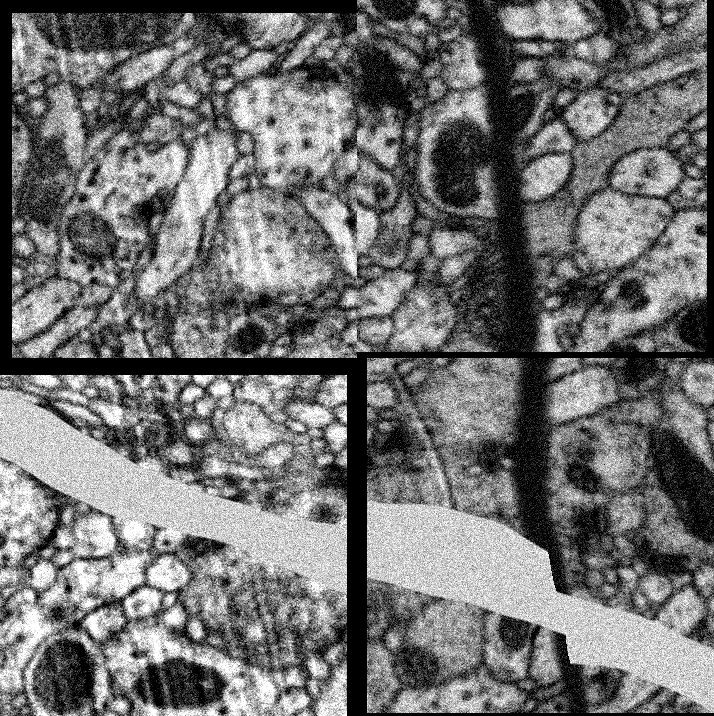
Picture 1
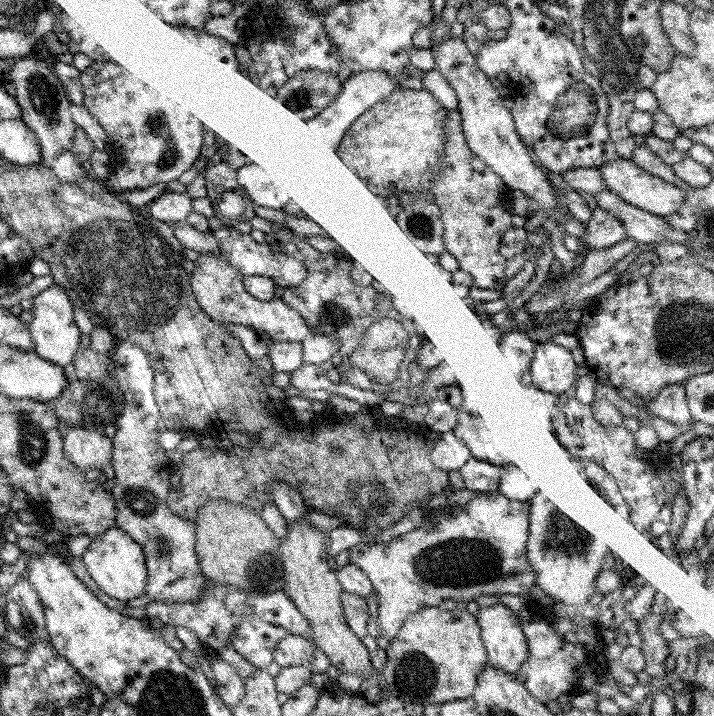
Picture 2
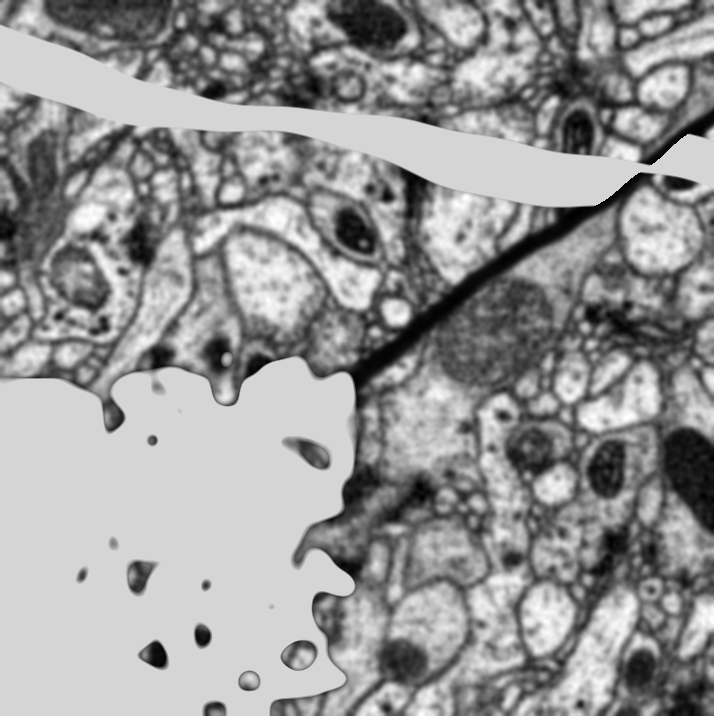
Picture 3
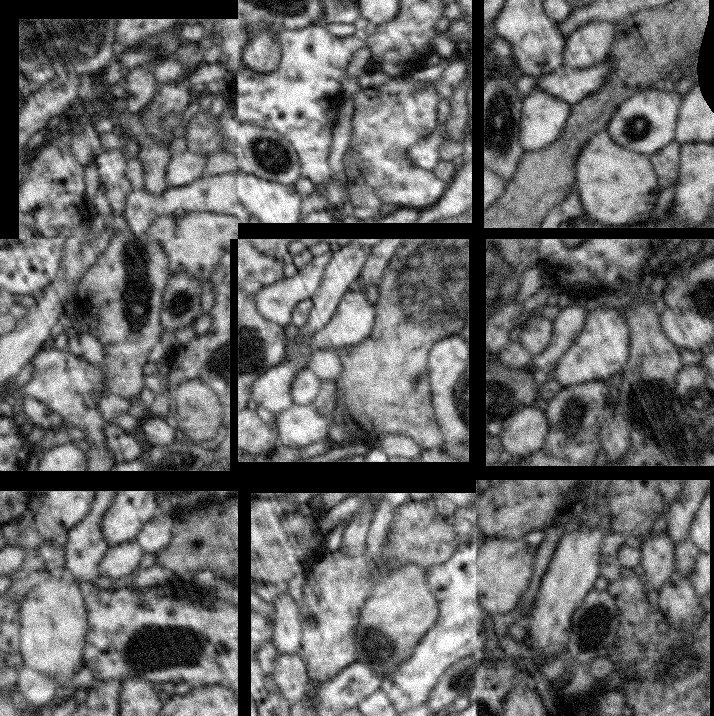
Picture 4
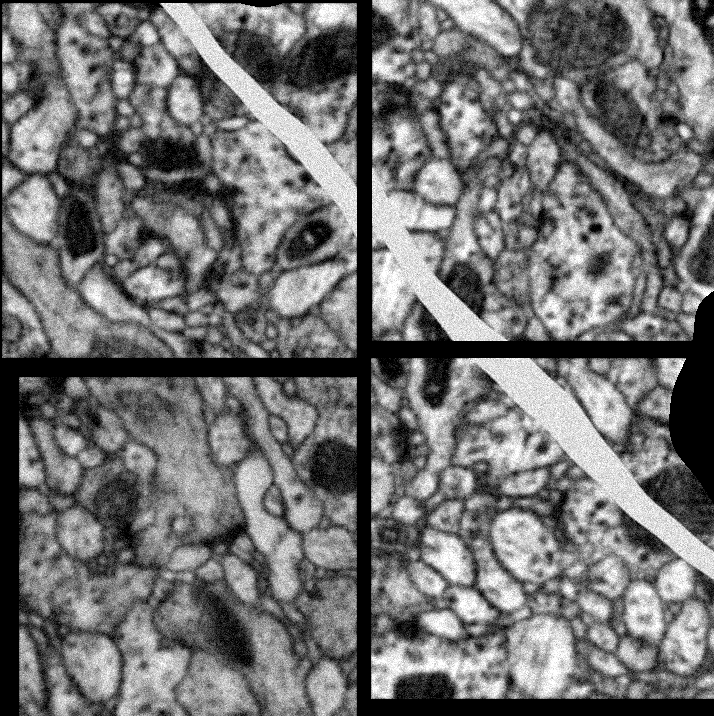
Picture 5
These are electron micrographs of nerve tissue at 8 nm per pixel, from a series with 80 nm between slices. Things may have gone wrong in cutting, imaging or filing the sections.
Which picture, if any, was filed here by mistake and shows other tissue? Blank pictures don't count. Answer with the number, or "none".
none

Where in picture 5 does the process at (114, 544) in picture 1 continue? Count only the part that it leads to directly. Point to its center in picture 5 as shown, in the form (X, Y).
(526, 551)

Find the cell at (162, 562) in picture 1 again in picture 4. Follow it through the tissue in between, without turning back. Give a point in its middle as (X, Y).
(156, 534)

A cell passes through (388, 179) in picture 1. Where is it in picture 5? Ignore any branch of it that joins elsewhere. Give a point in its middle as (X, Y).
(318, 236)

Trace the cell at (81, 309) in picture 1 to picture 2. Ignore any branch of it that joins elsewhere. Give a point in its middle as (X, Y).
(642, 229)

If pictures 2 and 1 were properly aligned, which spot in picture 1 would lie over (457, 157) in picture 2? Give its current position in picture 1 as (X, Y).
(213, 267)

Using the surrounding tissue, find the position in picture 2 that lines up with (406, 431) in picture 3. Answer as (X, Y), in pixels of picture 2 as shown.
(222, 368)

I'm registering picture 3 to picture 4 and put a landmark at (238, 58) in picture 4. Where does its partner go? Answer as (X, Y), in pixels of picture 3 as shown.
(321, 84)

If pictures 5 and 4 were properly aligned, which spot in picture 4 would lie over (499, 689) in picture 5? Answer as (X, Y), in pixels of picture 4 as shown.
(91, 644)

